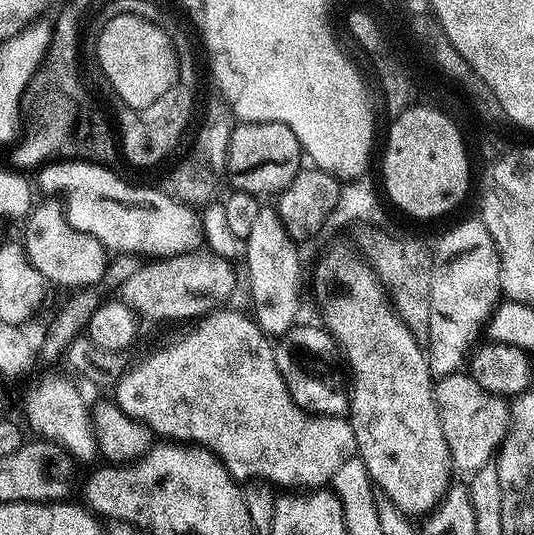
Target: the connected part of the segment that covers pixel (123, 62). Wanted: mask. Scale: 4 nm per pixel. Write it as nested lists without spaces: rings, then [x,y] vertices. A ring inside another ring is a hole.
[[[138,16],[114,17],[108,22],[98,35],[98,49],[96,57],[110,88],[122,99],[121,103],[127,108],[147,108],[152,106],[164,94],[179,83],[178,79],[178,55],[174,52],[174,41],[171,33],[164,30],[161,23],[154,24]]]

